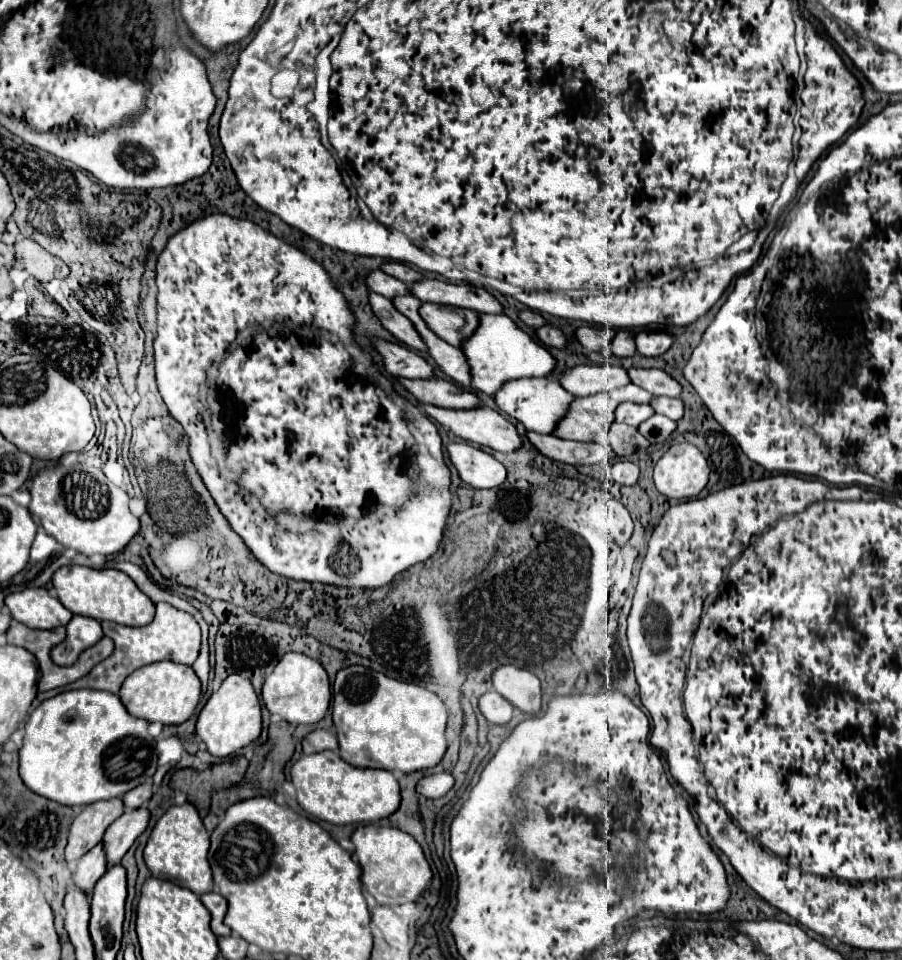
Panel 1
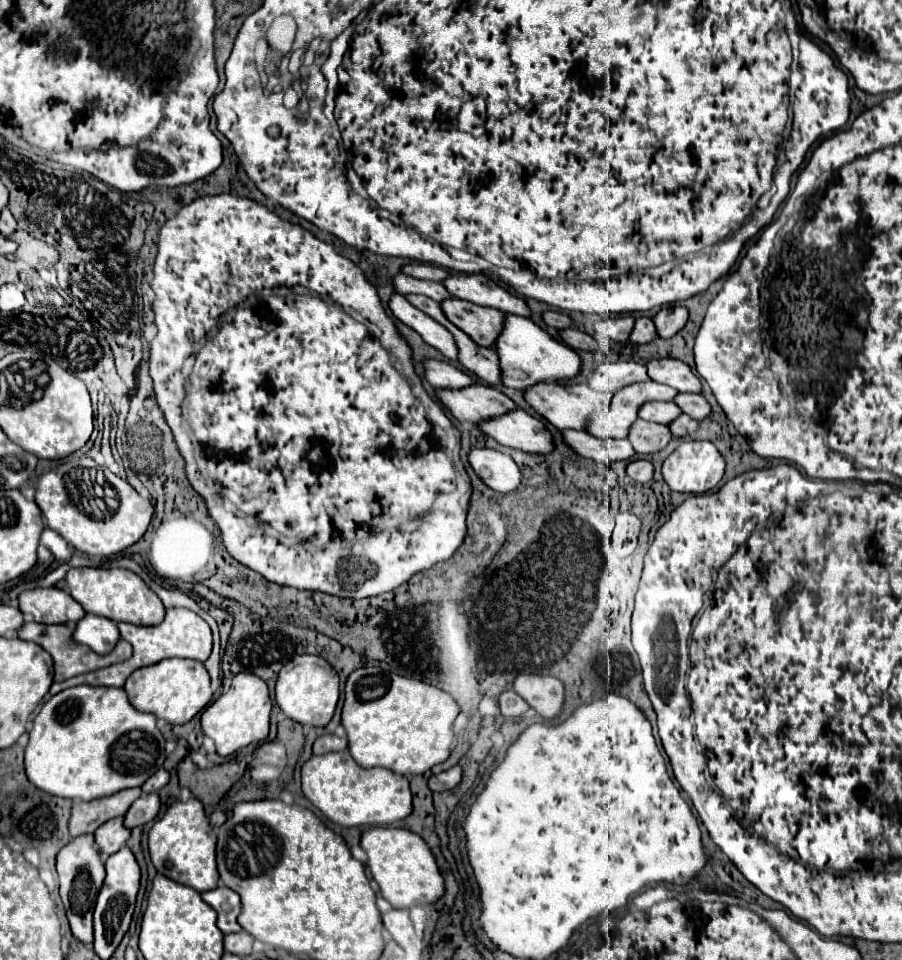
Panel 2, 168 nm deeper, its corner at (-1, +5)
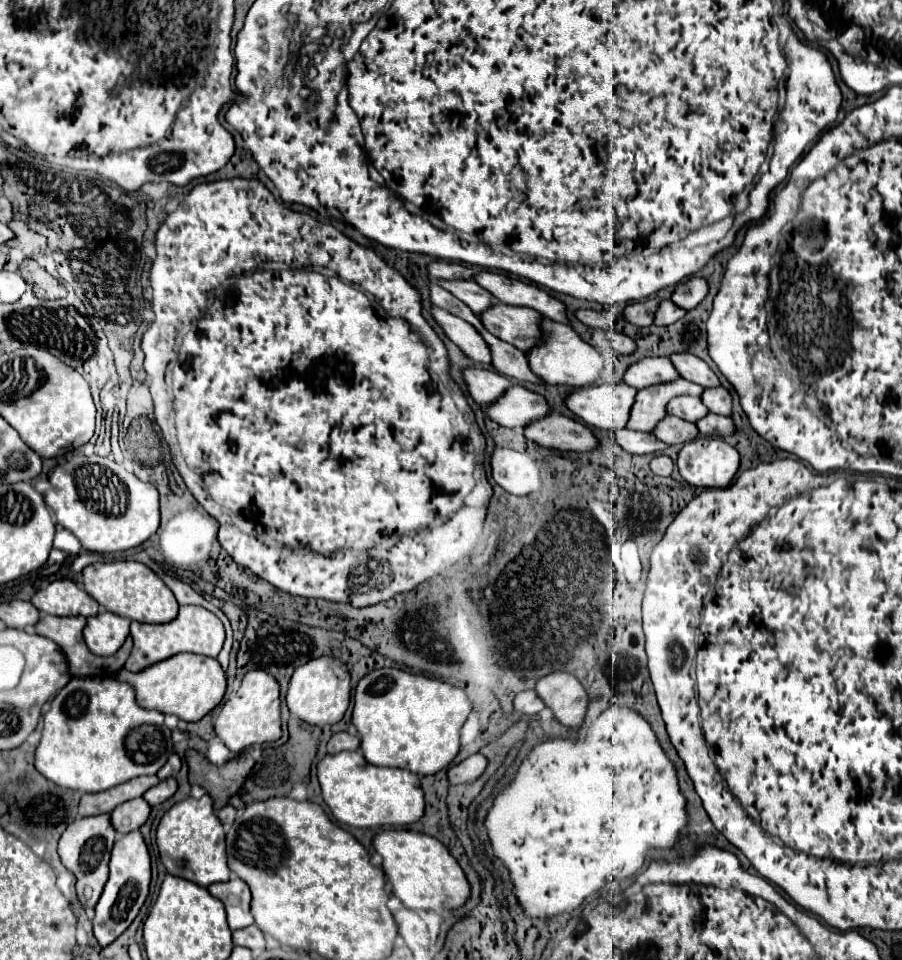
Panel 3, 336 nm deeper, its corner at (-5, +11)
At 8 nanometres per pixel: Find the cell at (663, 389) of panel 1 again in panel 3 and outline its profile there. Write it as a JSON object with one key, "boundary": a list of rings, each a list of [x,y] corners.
{"boundary":[[[672,353],[670,361],[672,361],[674,369],[678,371],[678,375],[692,381],[692,383],[698,383],[702,387],[720,385],[716,373],[702,359],[692,357],[692,353]]]}

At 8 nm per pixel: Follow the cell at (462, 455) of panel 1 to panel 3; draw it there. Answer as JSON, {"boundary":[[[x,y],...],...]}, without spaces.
{"boundary":[[[496,447],[490,457],[492,479],[512,495],[528,495],[540,489],[540,469],[538,463],[524,453],[514,449]]]}

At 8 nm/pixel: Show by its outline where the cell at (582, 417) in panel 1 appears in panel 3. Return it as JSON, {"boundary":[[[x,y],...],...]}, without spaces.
{"boundary":[[[680,377],[670,383],[660,383],[660,385],[640,389],[636,393],[636,401],[632,405],[626,429],[650,431],[650,429],[654,429],[656,421],[660,421],[660,417],[666,415],[664,407],[672,397],[678,397],[678,395],[698,397],[702,391],[704,391],[704,387],[700,387],[692,381],[686,381],[686,379],[680,379]]]}

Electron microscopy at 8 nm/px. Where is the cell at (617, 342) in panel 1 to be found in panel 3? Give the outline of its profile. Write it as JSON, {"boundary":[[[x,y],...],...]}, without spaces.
{"boundary":[[[660,301],[656,313],[654,313],[654,325],[672,325],[678,319],[684,317],[684,309],[678,309],[676,305],[672,305],[672,301]]]}

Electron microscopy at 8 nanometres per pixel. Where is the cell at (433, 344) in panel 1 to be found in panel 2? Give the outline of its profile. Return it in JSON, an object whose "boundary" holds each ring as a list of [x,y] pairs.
{"boundary":[[[448,325],[448,331],[454,335],[456,345],[458,345],[458,351],[460,351],[458,361],[470,373],[474,373],[478,379],[482,379],[484,383],[488,383],[492,387],[502,387],[502,383],[500,383],[500,363],[498,363],[496,351],[486,349],[486,347],[478,347],[456,325]]]}

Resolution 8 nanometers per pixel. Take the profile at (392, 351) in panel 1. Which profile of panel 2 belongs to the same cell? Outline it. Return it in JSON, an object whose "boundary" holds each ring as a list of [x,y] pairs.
{"boundary":[[[428,359],[424,363],[424,375],[436,389],[464,389],[468,385],[474,385],[474,379],[468,373],[436,359]]]}

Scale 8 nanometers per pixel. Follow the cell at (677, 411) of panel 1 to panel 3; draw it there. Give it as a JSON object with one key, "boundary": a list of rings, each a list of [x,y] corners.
{"boundary":[[[710,387],[704,389],[704,393],[700,395],[702,403],[708,407],[708,411],[718,413],[718,415],[730,415],[732,409],[732,397],[724,387]]]}

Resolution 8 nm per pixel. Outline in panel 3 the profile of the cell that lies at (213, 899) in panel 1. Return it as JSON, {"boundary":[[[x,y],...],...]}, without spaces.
{"boundary":[[[232,877],[230,881],[214,883],[208,887],[208,893],[224,903],[232,931],[244,929],[254,923],[250,915],[250,889],[242,879]]]}

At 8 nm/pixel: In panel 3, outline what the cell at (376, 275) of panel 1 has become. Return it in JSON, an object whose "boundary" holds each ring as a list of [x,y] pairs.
{"boundary":[[[430,279],[430,283],[440,285],[442,289],[448,289],[454,297],[464,301],[474,313],[480,313],[492,305],[492,295],[484,291],[476,281],[442,281],[442,279]]]}

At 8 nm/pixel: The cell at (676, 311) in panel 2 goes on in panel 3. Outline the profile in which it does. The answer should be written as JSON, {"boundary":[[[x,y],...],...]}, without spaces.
{"boundary":[[[690,277],[686,283],[678,285],[676,291],[672,293],[672,303],[680,305],[680,309],[690,311],[694,309],[708,293],[708,285],[700,277]]]}

